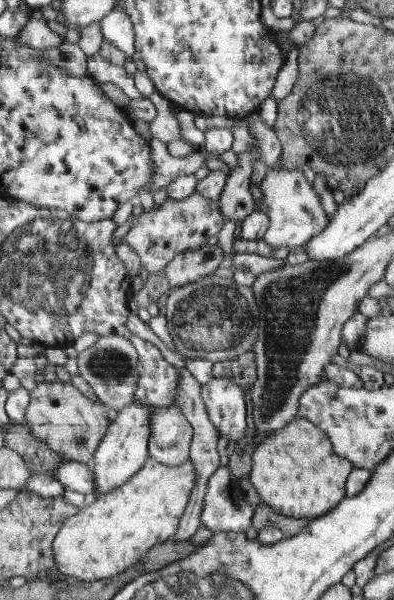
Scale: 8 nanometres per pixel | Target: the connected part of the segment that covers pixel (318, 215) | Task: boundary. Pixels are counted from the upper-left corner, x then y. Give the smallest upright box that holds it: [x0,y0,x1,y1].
[258,163,331,249]

